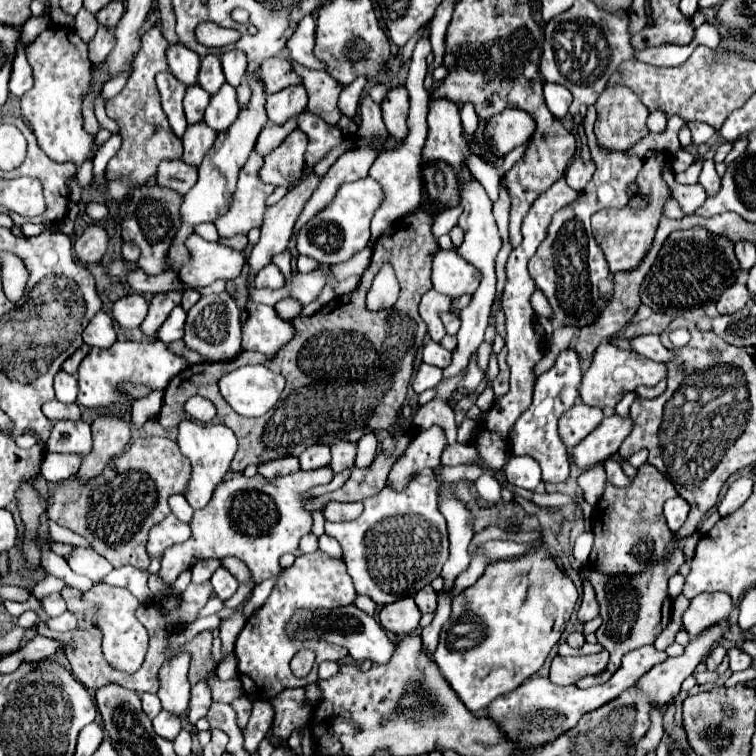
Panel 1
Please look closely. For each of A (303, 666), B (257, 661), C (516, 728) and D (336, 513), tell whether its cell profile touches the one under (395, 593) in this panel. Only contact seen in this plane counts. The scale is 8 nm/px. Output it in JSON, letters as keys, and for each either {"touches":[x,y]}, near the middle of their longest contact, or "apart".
{"A":"apart","B":{"touches":[350,576]},"C":"apart","D":{"touches":[348,520]}}

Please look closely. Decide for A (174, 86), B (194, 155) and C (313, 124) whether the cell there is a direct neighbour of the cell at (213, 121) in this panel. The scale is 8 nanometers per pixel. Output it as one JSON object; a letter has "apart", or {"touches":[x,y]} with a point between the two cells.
{"A":"apart","B":{"touches":[209,126]},"C":"apart"}

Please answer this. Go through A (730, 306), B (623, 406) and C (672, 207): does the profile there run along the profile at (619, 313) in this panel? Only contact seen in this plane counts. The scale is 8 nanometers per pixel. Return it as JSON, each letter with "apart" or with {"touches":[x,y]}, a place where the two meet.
{"A":"apart","B":"apart","C":{"touches":[674,218]}}

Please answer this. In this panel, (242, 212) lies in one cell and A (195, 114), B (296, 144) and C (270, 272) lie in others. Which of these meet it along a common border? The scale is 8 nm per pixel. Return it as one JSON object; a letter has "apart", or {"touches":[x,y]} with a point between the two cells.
{"A":"apart","B":{"touches":[260,177]},"C":"apart"}

